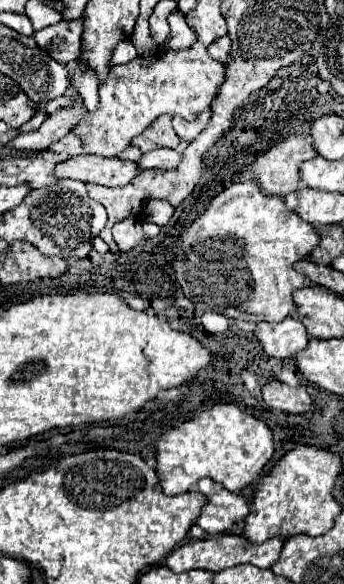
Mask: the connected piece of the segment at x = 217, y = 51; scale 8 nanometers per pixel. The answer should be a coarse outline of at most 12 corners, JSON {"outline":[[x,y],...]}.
{"outline":[[218,38],[208,46],[212,58],[230,62],[230,38]]}

